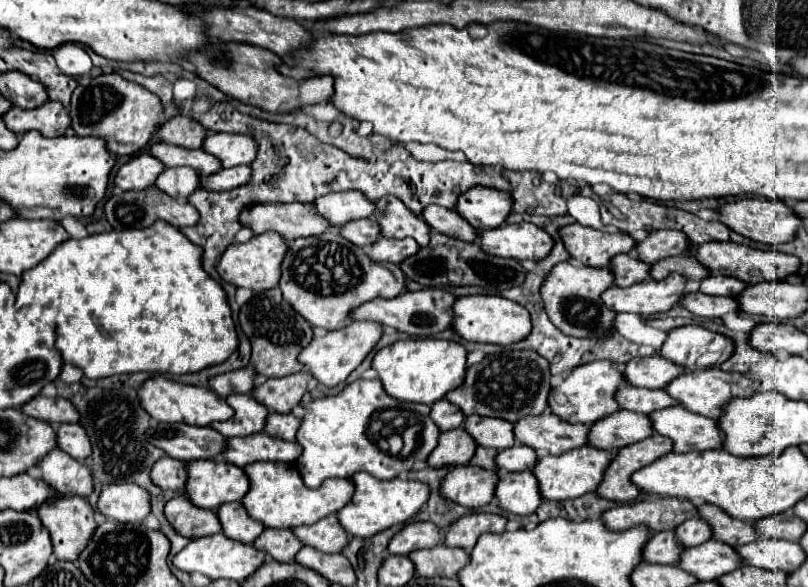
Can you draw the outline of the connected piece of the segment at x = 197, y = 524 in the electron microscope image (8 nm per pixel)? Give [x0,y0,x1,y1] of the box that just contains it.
[164,497,220,539]

